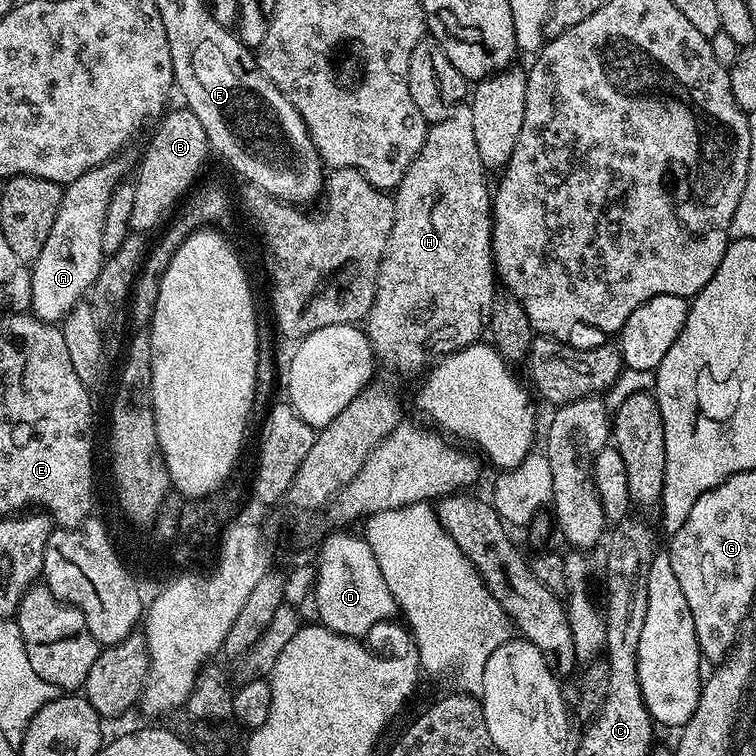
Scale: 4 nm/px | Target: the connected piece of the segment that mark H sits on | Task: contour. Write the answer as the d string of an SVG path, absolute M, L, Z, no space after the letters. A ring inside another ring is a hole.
M467 103L457 104L455 110L442 122L431 125L426 134L426 142L422 142L422 150L410 162L402 182L394 190L396 209L394 210L394 226L390 230L390 242L386 246L386 254L380 263L376 279L376 297L366 317L368 340L372 344L372 352L381 365L384 364L392 372L420 372L437 363L452 352L462 350L466 346L477 343L480 335L488 332L488 323L492 307L498 295L498 277L494 271L492 259L492 196L490 184L486 177L486 169L482 158L478 158L478 146L474 142L474 125L470 119L470 107Z

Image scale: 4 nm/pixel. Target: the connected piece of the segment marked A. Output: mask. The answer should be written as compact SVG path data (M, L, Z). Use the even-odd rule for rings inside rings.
M113 158L100 164L94 170L86 170L82 178L74 178L74 182L63 185L62 202L58 206L58 214L54 218L54 226L50 226L50 234L46 234L46 246L42 246L42 254L30 265L30 294L32 295L31 315L47 324L56 324L64 319L76 304L81 303L89 295L100 268L103 267L106 254L102 250L102 226L106 222L106 206L110 206L110 194L125 179L124 164L120 158Z

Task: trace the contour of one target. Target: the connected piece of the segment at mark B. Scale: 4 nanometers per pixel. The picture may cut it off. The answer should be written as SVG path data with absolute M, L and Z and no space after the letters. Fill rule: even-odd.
M187 106L179 107L173 107L159 117L155 125L156 133L149 138L148 145L144 148L140 169L134 177L134 210L130 214L133 233L148 234L151 228L159 229L169 213L187 197L190 189L197 183L196 175L203 170L204 163L207 162L208 156L210 157L206 130L202 130L202 122L194 118Z

